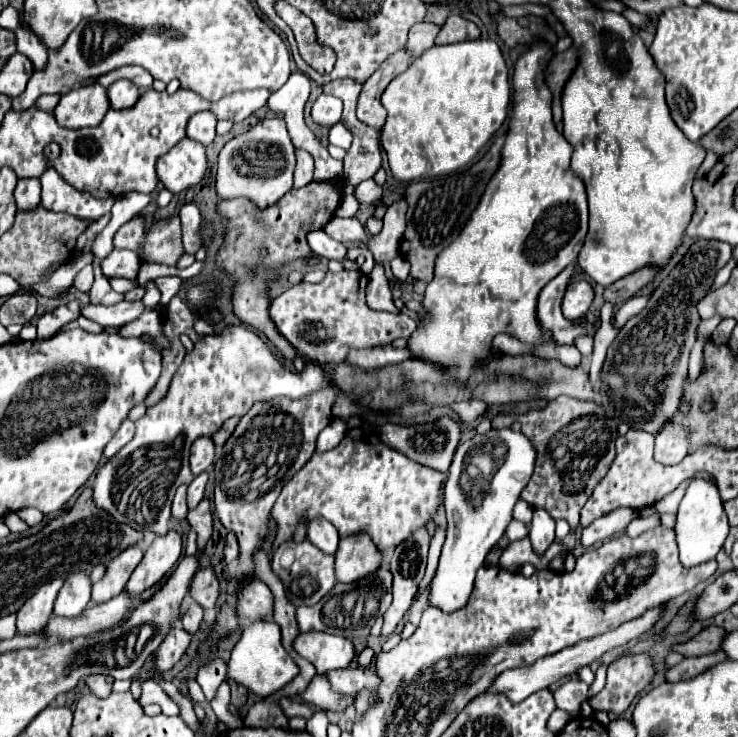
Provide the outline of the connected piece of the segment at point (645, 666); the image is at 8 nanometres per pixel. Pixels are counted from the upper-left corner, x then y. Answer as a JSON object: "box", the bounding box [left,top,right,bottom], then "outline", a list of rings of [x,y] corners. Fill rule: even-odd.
{"box":[589,652,653,716],"outline":[[[647,652],[623,656],[609,664],[605,688],[589,698],[589,706],[597,712],[613,712],[621,716],[633,698],[653,680],[653,658]]]}

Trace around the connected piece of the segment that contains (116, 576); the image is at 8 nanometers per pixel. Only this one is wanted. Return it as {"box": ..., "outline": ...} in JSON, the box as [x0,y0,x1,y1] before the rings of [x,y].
{"box":[91,546,143,602],"outline":[[[129,546],[117,558],[113,558],[107,564],[107,574],[103,576],[103,580],[93,586],[91,600],[107,602],[107,600],[119,596],[125,590],[125,584],[127,584],[131,572],[135,570],[135,566],[141,562],[141,558],[143,558],[143,552],[137,546]]]}

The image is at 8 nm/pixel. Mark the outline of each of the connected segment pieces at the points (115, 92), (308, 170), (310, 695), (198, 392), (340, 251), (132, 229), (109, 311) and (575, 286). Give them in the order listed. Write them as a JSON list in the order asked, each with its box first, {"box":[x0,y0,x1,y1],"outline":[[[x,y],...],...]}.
[{"box":[107,80,139,110],"outline":[[[117,80],[107,88],[107,94],[109,94],[111,108],[115,108],[115,110],[121,108],[123,110],[123,108],[129,108],[137,102],[139,88],[129,80]]]},{"box":[295,150,313,188],"outline":[[[297,150],[297,168],[295,168],[295,188],[301,188],[313,180],[313,156],[305,150]]]},{"box":[299,674,357,712],"outline":[[[315,674],[315,678],[309,682],[307,690],[303,690],[299,694],[299,698],[303,702],[309,702],[317,708],[323,708],[323,710],[331,710],[331,712],[345,712],[349,706],[355,704],[355,698],[357,694],[341,694],[341,692],[335,692],[331,682],[321,676],[321,674]]]},{"box":[93,326,335,534],"outline":[[[233,326],[217,336],[205,336],[195,342],[195,348],[185,354],[183,364],[179,366],[177,374],[171,380],[169,392],[163,400],[155,406],[147,408],[145,416],[135,422],[135,436],[133,440],[123,446],[113,458],[109,458],[103,468],[99,468],[95,482],[93,482],[93,498],[95,504],[107,510],[117,522],[123,522],[135,530],[149,530],[155,534],[167,534],[169,530],[169,516],[171,516],[171,502],[175,490],[181,484],[189,484],[193,474],[189,470],[189,446],[199,436],[211,436],[217,432],[225,420],[231,416],[245,416],[249,408],[259,400],[271,400],[275,396],[287,398],[301,398],[317,390],[325,390],[335,386],[329,376],[325,376],[317,366],[307,366],[301,374],[289,372],[269,350],[269,346],[249,328]]]},{"box":[309,230,359,270],"outline":[[[315,230],[309,234],[309,246],[313,250],[313,254],[327,258],[327,260],[339,260],[343,264],[345,270],[359,270],[357,260],[347,258],[347,248],[341,242],[335,242],[333,238],[329,238],[323,230]]]},{"box":[113,216,183,266],"outline":[[[135,216],[125,222],[113,236],[115,248],[129,248],[139,254],[143,262],[159,262],[177,266],[183,256],[181,224],[177,216],[155,220],[147,228],[143,216]]]},{"box":[81,302,143,328],"outline":[[[119,302],[113,306],[95,306],[87,304],[81,308],[81,316],[87,320],[93,320],[101,324],[103,328],[119,328],[143,314],[143,304],[141,302]]]},{"box":[561,280,593,322],"outline":[[[573,280],[567,286],[567,292],[565,292],[565,298],[563,298],[563,304],[561,304],[563,316],[571,322],[583,318],[587,314],[591,302],[593,302],[593,288],[589,286],[589,282]]]}]

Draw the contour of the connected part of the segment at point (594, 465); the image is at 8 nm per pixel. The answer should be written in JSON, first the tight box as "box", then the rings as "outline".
{"box":[491,396,617,530],"outline":[[[559,396],[541,410],[527,410],[523,414],[499,412],[491,422],[495,426],[519,422],[521,432],[537,448],[535,472],[521,498],[531,508],[547,510],[555,520],[567,520],[571,524],[571,530],[575,530],[579,526],[579,512],[583,504],[587,502],[599,480],[607,474],[615,458],[617,422],[605,416],[603,406],[571,396]]]}

